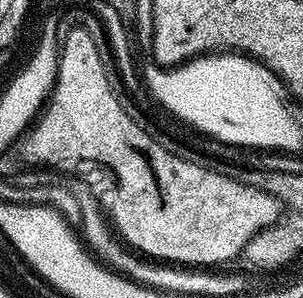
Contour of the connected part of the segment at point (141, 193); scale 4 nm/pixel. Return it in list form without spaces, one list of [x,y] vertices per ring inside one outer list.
[[[72,25],[68,36],[63,36],[57,73],[51,96],[34,126],[23,136],[18,147],[19,154],[28,165],[39,165],[43,159],[68,159],[72,155],[108,159],[108,163],[120,171],[120,203],[116,203],[116,216],[111,222],[120,239],[141,256],[172,265],[224,263],[235,255],[239,256],[258,232],[273,227],[282,217],[281,212],[276,212],[281,210],[282,204],[275,195],[251,182],[239,183],[223,175],[223,170],[202,168],[183,160],[158,145],[153,132],[143,131],[124,108],[122,99],[115,95],[111,83],[106,81],[106,69],[102,69],[94,39],[79,25]]]

